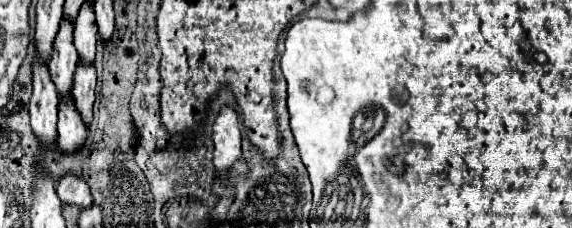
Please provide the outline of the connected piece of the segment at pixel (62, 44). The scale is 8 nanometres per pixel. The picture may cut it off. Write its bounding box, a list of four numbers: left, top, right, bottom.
[49,19,79,97]

